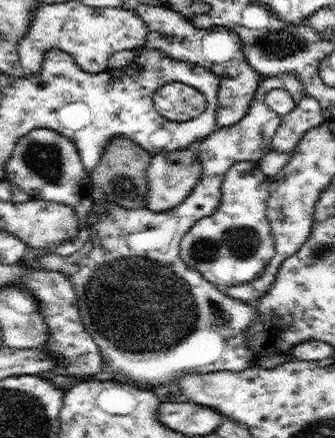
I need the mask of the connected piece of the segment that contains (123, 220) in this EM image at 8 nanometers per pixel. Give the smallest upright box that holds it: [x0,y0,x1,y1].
[38,74,306,387]

